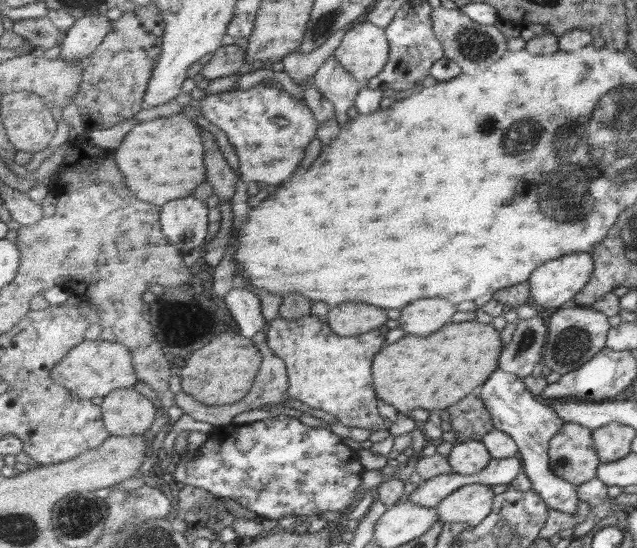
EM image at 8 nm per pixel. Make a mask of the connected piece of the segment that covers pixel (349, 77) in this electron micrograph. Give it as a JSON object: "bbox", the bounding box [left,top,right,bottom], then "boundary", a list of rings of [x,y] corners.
{"bbox":[313,55,365,125],"boundary":[[[335,55],[315,73],[313,84],[336,107],[338,121],[344,125],[350,121],[348,109],[355,107],[356,97],[365,83],[356,79],[338,60]]]}

